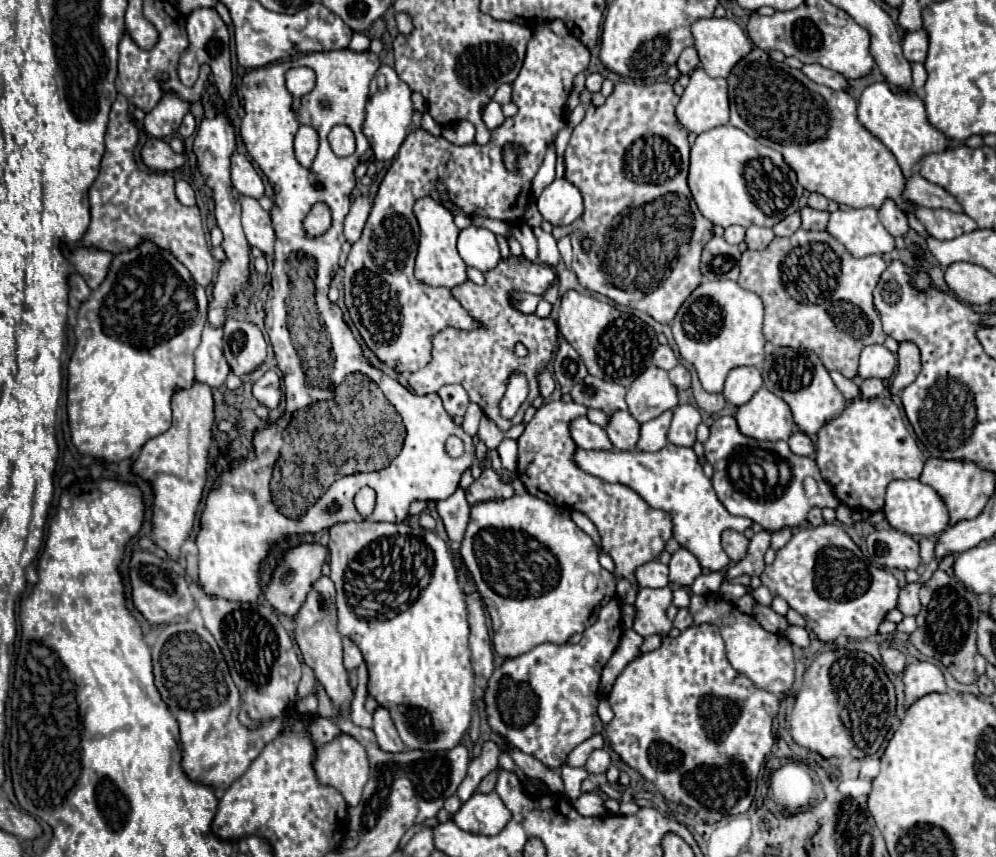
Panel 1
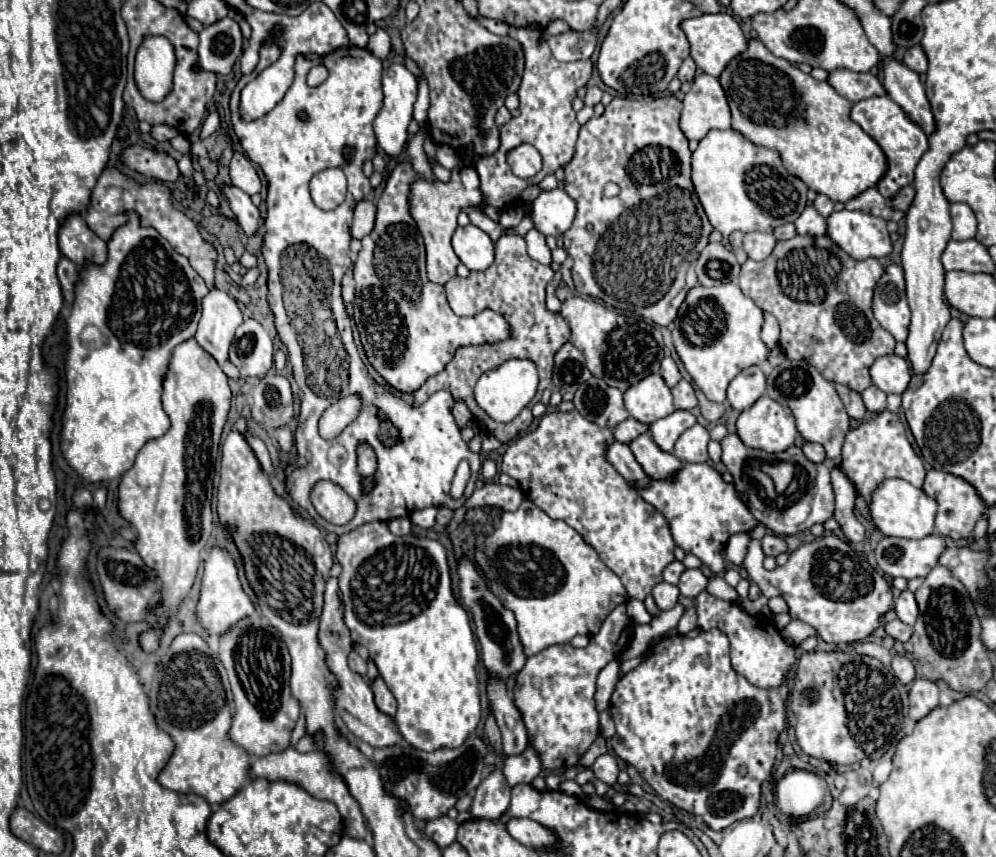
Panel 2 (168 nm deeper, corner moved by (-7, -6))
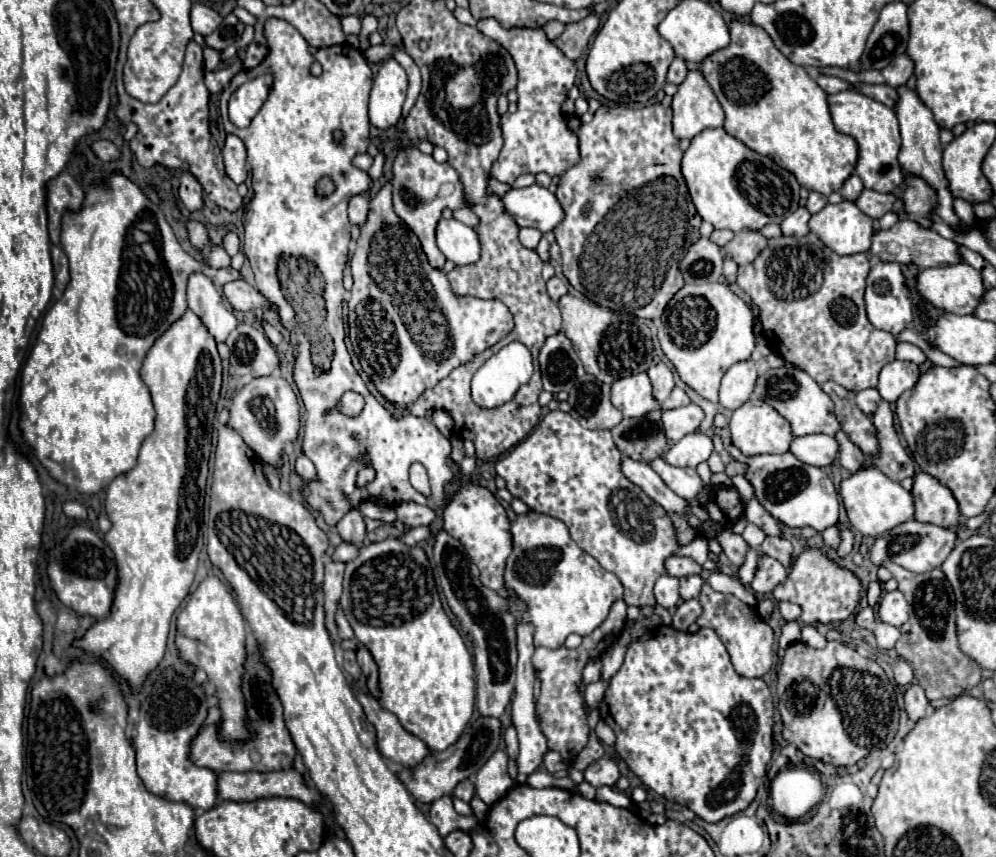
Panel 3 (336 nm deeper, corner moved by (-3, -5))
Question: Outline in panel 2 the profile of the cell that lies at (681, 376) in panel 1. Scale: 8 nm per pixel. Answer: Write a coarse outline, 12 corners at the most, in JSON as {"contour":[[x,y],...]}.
{"contour":[[680,380],[672,388],[674,406],[692,410],[698,406],[690,382]]}

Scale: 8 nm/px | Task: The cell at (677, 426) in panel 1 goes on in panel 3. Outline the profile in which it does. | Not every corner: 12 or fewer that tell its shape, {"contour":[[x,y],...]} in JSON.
{"contour":[[702,431],[684,435],[664,455],[676,467],[696,467],[712,451]]}

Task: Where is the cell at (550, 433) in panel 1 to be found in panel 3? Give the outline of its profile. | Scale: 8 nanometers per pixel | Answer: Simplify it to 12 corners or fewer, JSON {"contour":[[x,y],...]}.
{"contour":[[550,411],[496,461],[648,615],[678,543],[610,431]]}

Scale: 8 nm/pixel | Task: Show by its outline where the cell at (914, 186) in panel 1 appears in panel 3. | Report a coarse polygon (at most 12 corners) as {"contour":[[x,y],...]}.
{"contour":[[864,189],[856,205],[872,219],[892,211],[896,197]]}

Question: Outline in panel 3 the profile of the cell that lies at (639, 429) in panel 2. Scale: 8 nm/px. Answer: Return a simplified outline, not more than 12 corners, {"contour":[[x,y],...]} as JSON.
{"contour":[[660,413],[612,429],[624,457],[652,461],[668,445]]}

